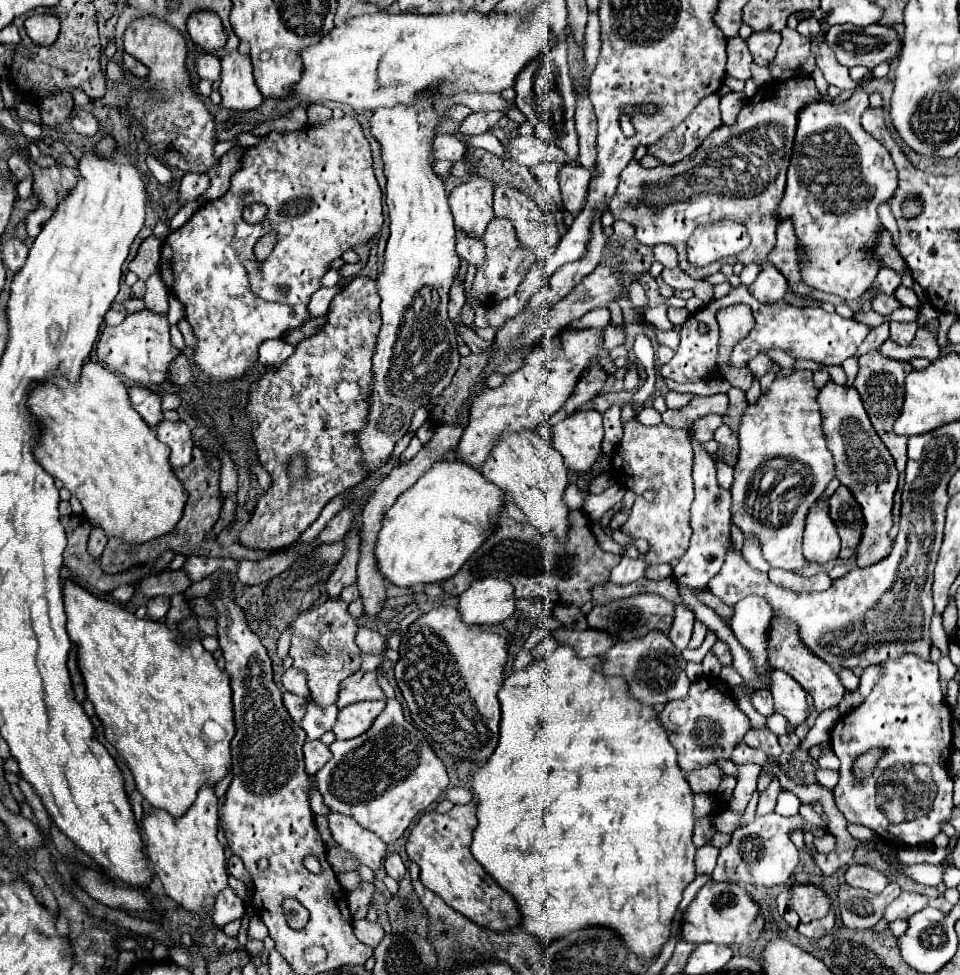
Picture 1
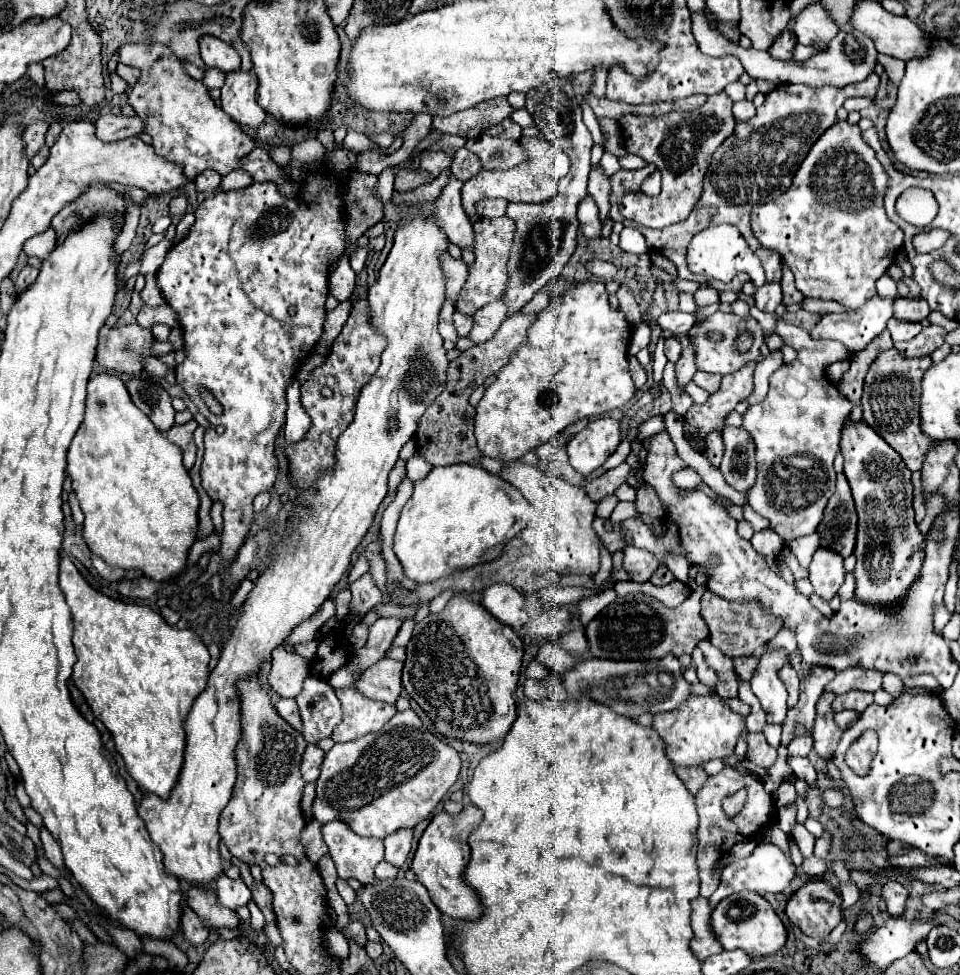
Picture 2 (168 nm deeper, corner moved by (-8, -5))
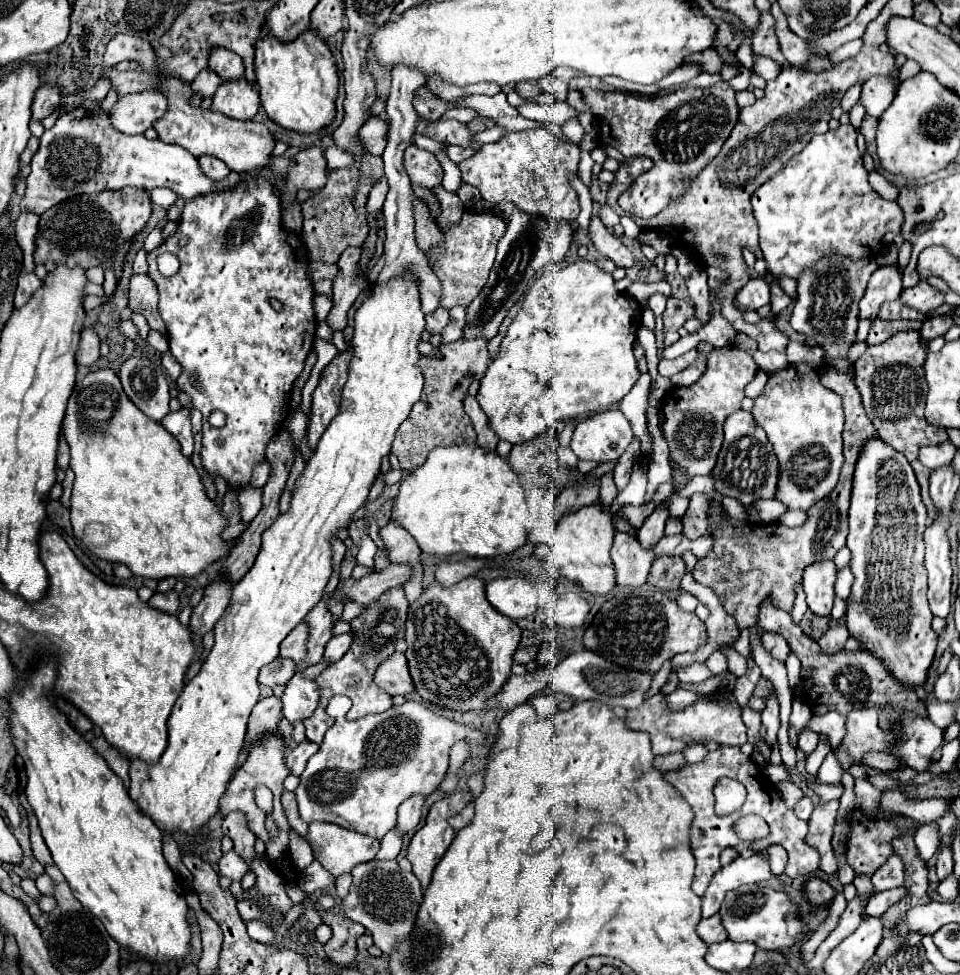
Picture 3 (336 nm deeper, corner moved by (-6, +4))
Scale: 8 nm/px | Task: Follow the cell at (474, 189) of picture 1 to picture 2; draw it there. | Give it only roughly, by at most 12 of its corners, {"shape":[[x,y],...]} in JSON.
{"shape":[[529,163],[507,171],[481,169],[461,189],[463,209],[475,215],[481,199],[545,203],[555,179],[537,179]]}

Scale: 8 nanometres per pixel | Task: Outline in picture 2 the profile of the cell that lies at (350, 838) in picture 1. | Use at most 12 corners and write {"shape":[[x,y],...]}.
{"shape":[[343,821],[323,825],[339,879],[373,883],[381,839]]}

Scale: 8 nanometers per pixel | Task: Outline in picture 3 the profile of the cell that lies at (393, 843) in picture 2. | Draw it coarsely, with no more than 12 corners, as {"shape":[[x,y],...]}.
{"shape":[[425,798],[401,804],[395,830],[405,836],[419,824]]}

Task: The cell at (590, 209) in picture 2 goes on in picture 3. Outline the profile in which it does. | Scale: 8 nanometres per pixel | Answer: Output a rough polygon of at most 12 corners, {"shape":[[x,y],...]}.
{"shape":[[591,216],[587,236],[595,250],[627,268],[631,252],[599,220]]}

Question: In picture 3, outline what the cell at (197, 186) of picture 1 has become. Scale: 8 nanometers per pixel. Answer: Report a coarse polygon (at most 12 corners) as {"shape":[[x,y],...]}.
{"shape":[[201,156],[199,166],[207,178],[221,180],[229,174],[225,162]]}

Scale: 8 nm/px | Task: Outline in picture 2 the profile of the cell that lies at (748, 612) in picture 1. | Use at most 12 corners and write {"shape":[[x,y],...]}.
{"shape":[[787,651],[759,657],[751,689],[767,713],[767,723],[787,715],[787,691],[779,667]]}

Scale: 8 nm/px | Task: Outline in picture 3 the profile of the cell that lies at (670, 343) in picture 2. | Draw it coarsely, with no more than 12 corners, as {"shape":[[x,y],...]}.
{"shape":[[669,298],[663,312],[665,332],[677,332],[693,318],[693,304]]}

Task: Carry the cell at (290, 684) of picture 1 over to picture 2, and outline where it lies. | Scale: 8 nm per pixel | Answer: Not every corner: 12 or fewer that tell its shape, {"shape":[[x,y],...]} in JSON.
{"shape":[[273,651],[269,687],[279,697],[299,695],[311,663]]}

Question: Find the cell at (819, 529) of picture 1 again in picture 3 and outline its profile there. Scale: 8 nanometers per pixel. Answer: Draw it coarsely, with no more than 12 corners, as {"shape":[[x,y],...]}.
{"shape":[[833,560],[803,572],[809,610],[829,616],[837,570]]}

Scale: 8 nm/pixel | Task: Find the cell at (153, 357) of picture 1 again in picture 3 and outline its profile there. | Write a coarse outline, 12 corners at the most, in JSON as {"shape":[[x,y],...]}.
{"shape":[[93,328],[81,332],[77,364],[99,360],[99,336]]}

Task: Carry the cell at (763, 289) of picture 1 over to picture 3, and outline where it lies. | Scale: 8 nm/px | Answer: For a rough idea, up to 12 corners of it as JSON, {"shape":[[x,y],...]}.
{"shape":[[749,280],[739,292],[741,310],[769,304],[769,282]]}

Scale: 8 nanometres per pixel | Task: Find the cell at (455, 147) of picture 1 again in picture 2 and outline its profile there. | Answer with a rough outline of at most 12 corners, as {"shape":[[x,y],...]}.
{"shape":[[441,151],[421,153],[417,171],[437,177],[451,159]]}

